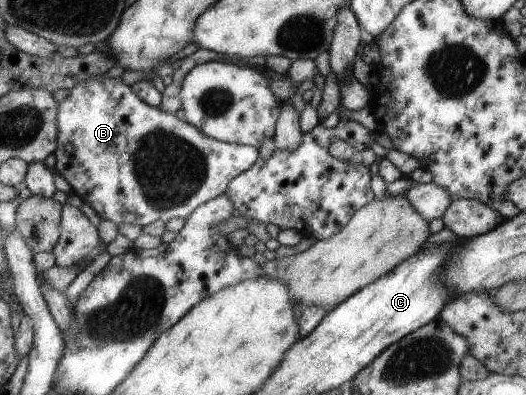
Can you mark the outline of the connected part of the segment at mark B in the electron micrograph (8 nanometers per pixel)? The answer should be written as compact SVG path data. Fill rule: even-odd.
M104 75L86 79L74 86L70 90L68 98L62 100L59 104L59 109L57 110L57 149L53 154L56 157L54 170L57 170L69 182L72 193L78 195L79 200L82 200L82 202L88 203L101 219L108 219L118 226L124 222L139 224L142 227L157 220L163 220L167 223L178 217L186 219L198 206L226 192L230 181L240 173L247 171L260 156L255 146L237 145L236 143L227 143L210 138L209 135L205 135L193 124L182 121L173 114L162 112L158 107L154 108L146 104L141 98L138 98L137 93L131 89L130 85L127 86L124 82L121 82L121 78L104 78Z

